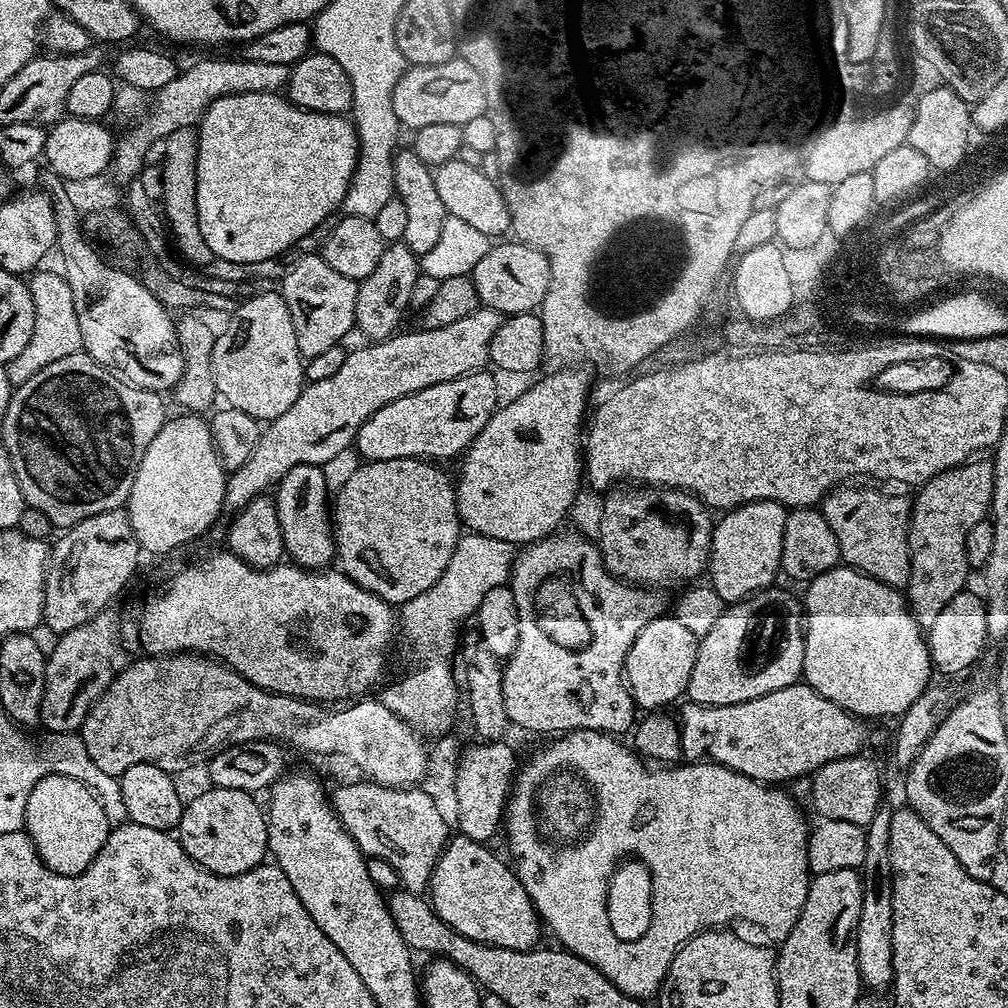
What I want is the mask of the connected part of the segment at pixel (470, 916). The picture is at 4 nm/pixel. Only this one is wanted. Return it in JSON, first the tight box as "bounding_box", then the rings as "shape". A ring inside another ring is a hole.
{"bounding_box":[430,834,542,952],"shape":[[[459,834],[449,839],[430,885],[430,903],[438,918],[479,944],[530,952],[541,943],[542,921],[515,871],[488,849],[487,843]]]}

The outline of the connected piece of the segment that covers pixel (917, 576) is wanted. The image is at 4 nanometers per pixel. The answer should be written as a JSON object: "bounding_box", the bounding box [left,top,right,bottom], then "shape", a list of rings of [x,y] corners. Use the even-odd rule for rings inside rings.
{"bounding_box":[906,458,994,630],"shape":[[[973,458],[956,468],[930,478],[911,501],[912,517],[908,523],[908,545],[912,573],[906,585],[906,599],[912,615],[927,630],[934,617],[954,594],[965,591],[970,574],[966,556],[966,536],[978,522],[989,515],[994,494],[994,470],[984,458]]]}

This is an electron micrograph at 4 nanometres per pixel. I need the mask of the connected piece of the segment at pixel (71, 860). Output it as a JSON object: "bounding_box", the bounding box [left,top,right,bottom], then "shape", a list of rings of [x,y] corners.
{"bounding_box":[23,772,110,876],"shape":[[[57,772],[44,776],[26,798],[23,831],[34,842],[40,861],[54,874],[77,876],[94,862],[98,850],[106,842],[110,825],[106,810],[92,789],[78,778],[66,778]]]}

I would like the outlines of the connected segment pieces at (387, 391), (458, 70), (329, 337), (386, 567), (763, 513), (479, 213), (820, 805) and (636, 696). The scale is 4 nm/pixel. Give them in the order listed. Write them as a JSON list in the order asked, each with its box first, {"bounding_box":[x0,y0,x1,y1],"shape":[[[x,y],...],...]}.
[{"bounding_box":[224,306,502,510],"shape":[[[477,306],[473,312],[466,314],[466,318],[458,318],[458,322],[450,322],[450,326],[438,326],[437,328],[420,326],[417,327],[417,332],[401,331],[388,340],[365,343],[365,348],[354,350],[352,348],[347,353],[343,365],[330,378],[305,383],[294,406],[290,406],[286,414],[271,421],[261,431],[250,458],[246,458],[246,462],[242,462],[242,466],[238,466],[227,477],[224,486],[225,505],[229,509],[232,507],[232,510],[246,507],[256,496],[267,493],[269,489],[279,484],[294,466],[303,464],[328,466],[331,460],[338,459],[347,448],[353,447],[360,427],[375,412],[382,410],[382,406],[408,396],[412,392],[426,390],[426,386],[438,386],[438,382],[462,378],[471,372],[481,371],[489,363],[490,344],[494,342],[494,336],[498,334],[501,319],[502,314],[498,310]]]},{"bounding_box":[394,58,489,129],"shape":[[[457,58],[434,66],[417,64],[405,71],[404,77],[394,90],[394,110],[405,129],[434,126],[434,122],[450,122],[463,126],[472,118],[478,118],[489,111],[489,85],[486,77],[483,71],[469,60]]]},{"bounding_box":[278,254,357,358],"shape":[[[304,254],[293,268],[285,271],[278,284],[294,322],[294,334],[298,338],[301,356],[311,358],[341,343],[348,331],[353,331],[356,322],[357,281],[338,274],[334,266],[324,261],[323,255]]]},{"bounding_box":[334,458,462,606],"shape":[[[413,458],[410,460],[370,460],[360,462],[360,465],[349,474],[344,480],[344,485],[340,488],[340,493],[334,496],[334,539],[336,541],[335,559],[338,561],[339,571],[344,572],[362,590],[370,590],[378,598],[382,598],[387,604],[402,606],[410,598],[416,598],[430,588],[442,576],[446,566],[450,566],[450,558],[458,546],[462,535],[462,521],[460,511],[456,505],[456,490],[453,477],[448,477],[443,472],[443,467],[429,462],[424,458]]]},{"bounding_box":[707,500,789,602],"shape":[[[759,500],[743,504],[740,508],[734,508],[723,513],[721,520],[715,521],[712,529],[712,555],[708,557],[707,575],[712,576],[710,587],[716,591],[726,602],[744,600],[747,596],[753,596],[763,588],[777,583],[776,575],[781,575],[780,559],[782,558],[782,538],[786,530],[789,509],[783,504],[773,500]]]},{"bounding_box":[434,158,513,238],"shape":[[[457,158],[439,165],[434,172],[434,186],[438,186],[438,198],[442,198],[442,206],[449,216],[468,222],[489,238],[503,237],[500,235],[513,227],[512,210],[501,185],[480,166],[468,163],[467,159]]]},{"bounding_box":[810,754,884,826],"shape":[[[864,754],[847,756],[824,764],[810,777],[812,783],[812,804],[816,807],[816,816],[838,822],[854,822],[867,826],[882,807],[880,799],[884,788],[880,785],[880,768]]]},{"bounding_box":[624,614,698,710],"shape":[[[661,614],[651,620],[650,623],[634,638],[634,646],[626,654],[624,663],[624,678],[628,682],[628,689],[632,691],[632,699],[636,701],[640,710],[664,710],[675,702],[679,696],[683,697],[688,691],[690,682],[690,670],[694,670],[696,661],[696,646],[698,638],[692,631],[682,626],[682,622],[674,614]]]}]

